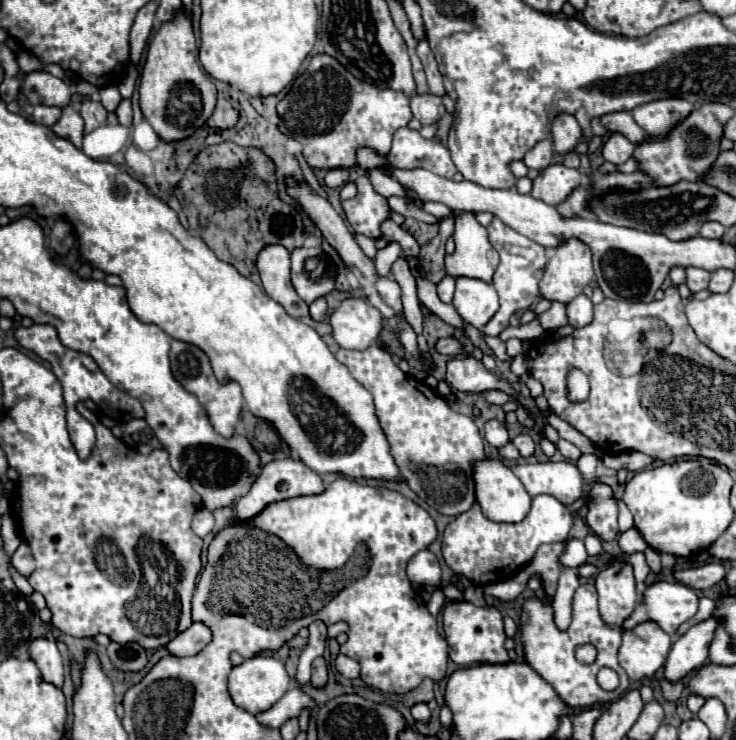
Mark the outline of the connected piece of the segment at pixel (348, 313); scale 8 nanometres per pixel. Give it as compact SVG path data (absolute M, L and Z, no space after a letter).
M346 299L330 315L332 337L344 349L366 349L382 329L382 315L364 299Z

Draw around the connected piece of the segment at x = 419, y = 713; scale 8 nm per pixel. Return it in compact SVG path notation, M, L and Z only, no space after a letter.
M416 703L416 705L410 709L410 713L412 713L412 717L414 717L416 721L422 721L422 723L428 723L428 719L430 719L430 709L428 709L426 703Z

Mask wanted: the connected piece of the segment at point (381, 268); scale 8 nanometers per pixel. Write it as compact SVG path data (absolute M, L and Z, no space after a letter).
M390 243L386 249L380 249L374 259L374 267L378 267L378 275L390 275L390 267L398 257L400 257L398 243Z

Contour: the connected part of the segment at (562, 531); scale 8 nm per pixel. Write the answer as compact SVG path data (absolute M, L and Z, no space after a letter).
M536 495L532 499L532 509L520 523L494 523L484 517L480 505L474 503L466 513L458 515L452 523L446 525L442 537L442 553L446 565L470 579L474 585L496 583L512 577L534 557L536 549L542 543L564 541L572 529L572 515L566 505L562 505L552 495Z

